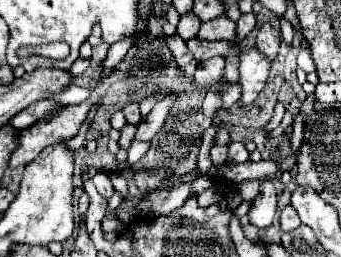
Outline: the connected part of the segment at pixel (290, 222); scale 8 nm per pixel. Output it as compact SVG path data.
M286 205L282 215L280 215L280 227L282 227L282 231L294 231L298 225L300 225L300 217L296 215L296 211L290 205Z

